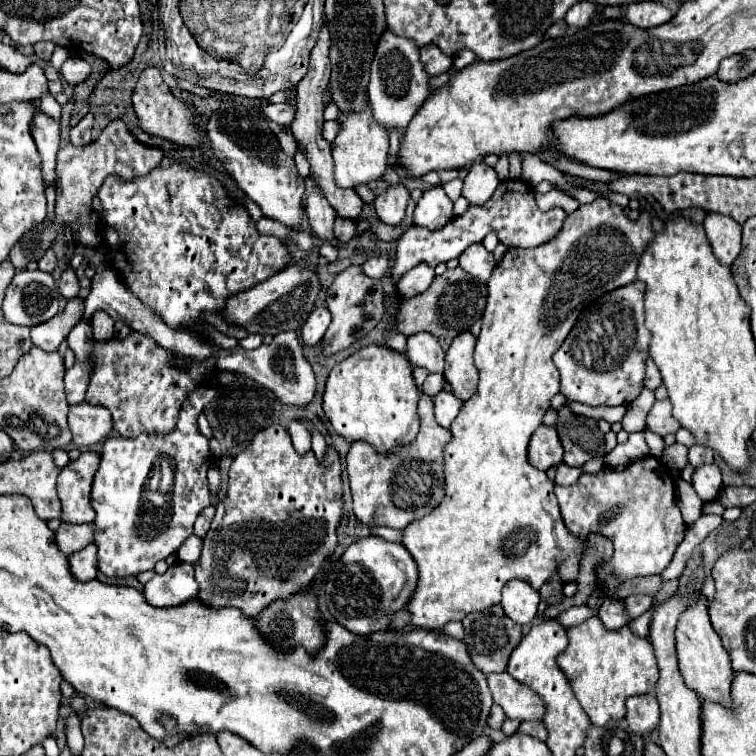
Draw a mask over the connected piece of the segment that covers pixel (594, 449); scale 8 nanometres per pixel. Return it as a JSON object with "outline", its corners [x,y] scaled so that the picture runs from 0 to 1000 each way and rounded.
{"outline":[[[751,538],[738,541],[738,575],[746,589],[746,612],[754,618],[770,618],[780,607],[796,607],[799,573],[788,565],[786,554],[759,549]]]}

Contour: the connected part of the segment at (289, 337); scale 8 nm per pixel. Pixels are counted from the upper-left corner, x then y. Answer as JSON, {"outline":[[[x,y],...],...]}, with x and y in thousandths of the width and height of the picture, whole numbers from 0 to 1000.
{"outline":[[[392,438],[368,440],[357,456],[344,456],[333,464],[320,459],[312,459],[307,464],[296,462],[296,467],[291,467],[291,488],[312,491],[341,504],[347,512],[362,517],[365,525],[378,536],[405,536],[418,520],[418,501],[413,485],[399,470],[399,456],[394,451]]]}

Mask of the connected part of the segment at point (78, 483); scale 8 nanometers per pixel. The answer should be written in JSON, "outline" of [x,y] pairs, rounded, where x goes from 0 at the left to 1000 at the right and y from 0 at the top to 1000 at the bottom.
{"outline":[[[108,599],[103,610],[93,610],[77,631],[77,657],[82,663],[82,689],[122,692],[122,636],[132,615],[130,599]]]}

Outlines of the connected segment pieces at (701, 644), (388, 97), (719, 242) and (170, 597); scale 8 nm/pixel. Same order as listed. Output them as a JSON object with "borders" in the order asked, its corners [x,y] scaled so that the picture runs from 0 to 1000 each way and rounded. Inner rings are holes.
{"borders":[[[[926,787],[926,795],[915,806],[907,806],[902,811],[899,821],[897,821],[894,856],[897,856],[899,888],[902,888],[902,896],[905,896],[907,906],[931,927],[950,930],[955,935],[968,935],[966,909],[968,909],[971,888],[968,888],[968,880],[966,880],[966,866],[955,856],[952,843],[947,840],[947,835],[939,827],[934,795],[931,795],[929,787]]],[[[516,36],[505,44],[497,60],[497,73],[489,86],[487,120],[495,157],[513,173],[524,171],[532,187],[540,163],[545,160],[550,147],[561,139],[561,134],[571,126],[569,99],[561,94],[561,86],[556,81],[556,62],[550,60],[550,54],[524,46]]],[[[937,282],[931,290],[931,306],[947,343],[952,343],[958,351],[968,351],[979,335],[981,300],[955,282]]],[[[235,742],[217,761],[204,761],[190,774],[190,790],[204,803],[233,803],[262,790],[257,747]]]]}

